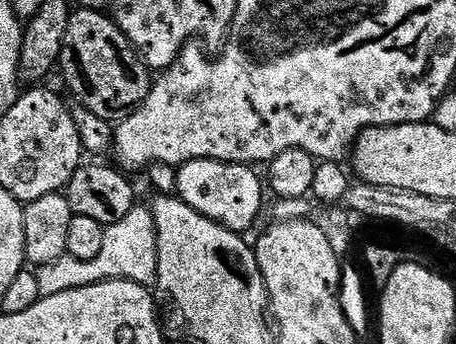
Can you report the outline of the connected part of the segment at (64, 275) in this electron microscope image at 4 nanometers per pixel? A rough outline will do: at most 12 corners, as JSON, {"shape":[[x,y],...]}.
{"shape":[[137,206],[107,225],[98,258],[39,265],[41,296],[103,280],[151,285],[156,231]]}

